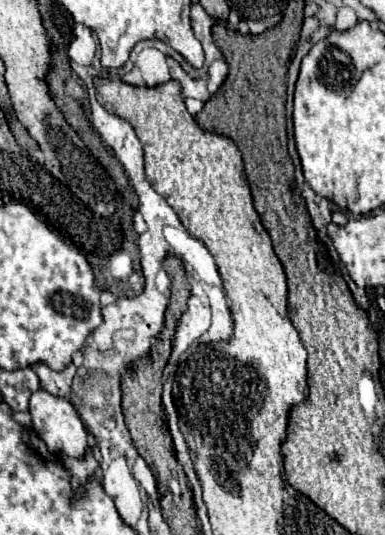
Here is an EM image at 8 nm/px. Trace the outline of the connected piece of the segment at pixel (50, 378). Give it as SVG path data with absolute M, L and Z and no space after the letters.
M34 364L32 370L36 372L42 390L46 390L54 396L70 398L70 384L72 384L72 376L76 372L74 364L68 364L62 372L54 372L52 368L46 368L46 364Z

